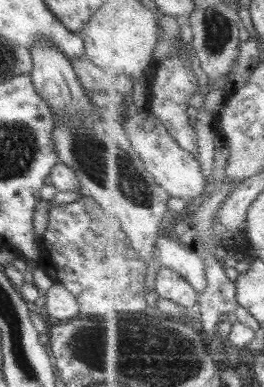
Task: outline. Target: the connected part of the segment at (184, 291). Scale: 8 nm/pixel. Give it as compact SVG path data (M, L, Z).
M160 267L156 274L155 292L182 307L193 307L200 302L199 293L179 273Z

